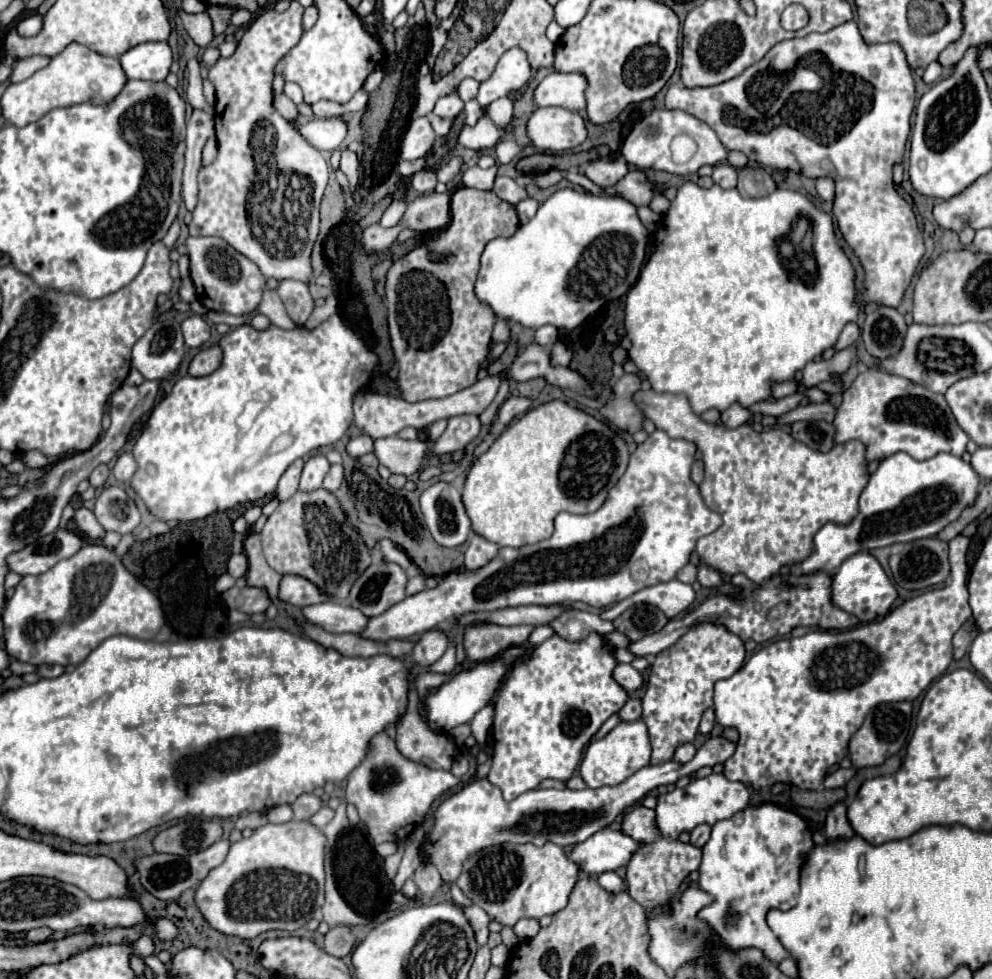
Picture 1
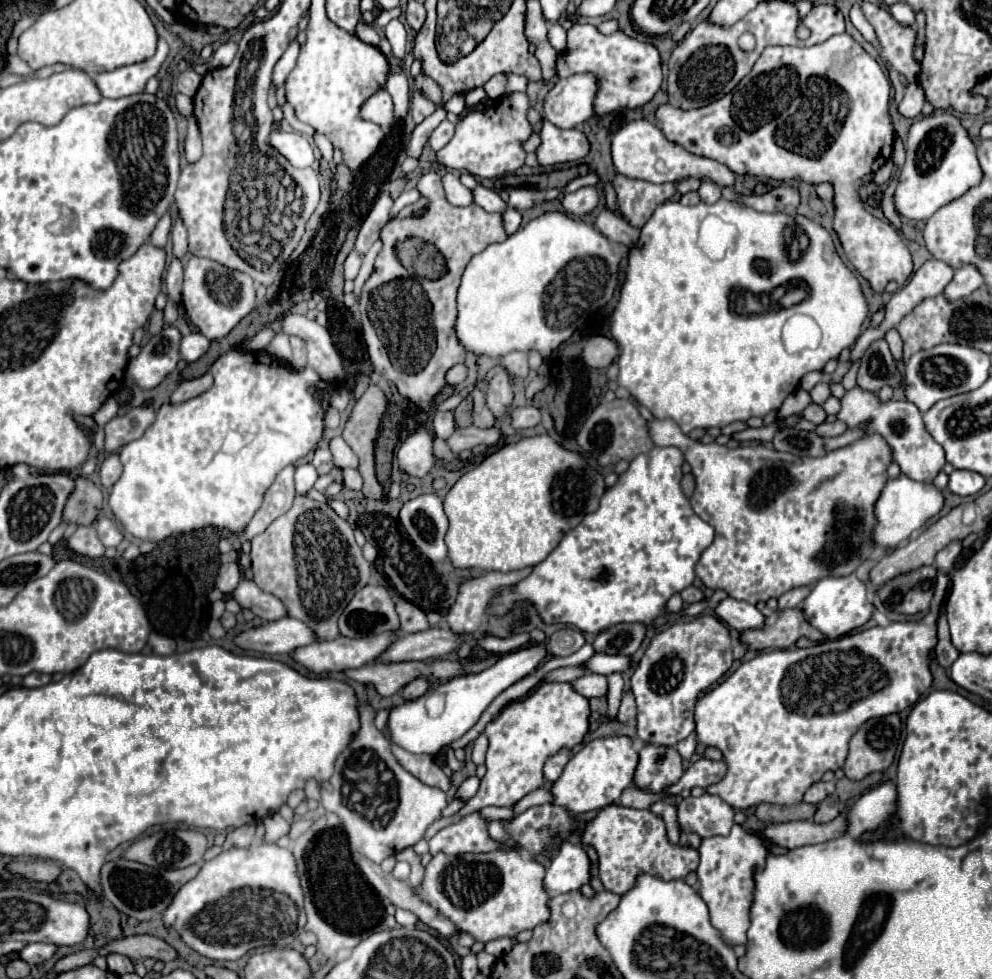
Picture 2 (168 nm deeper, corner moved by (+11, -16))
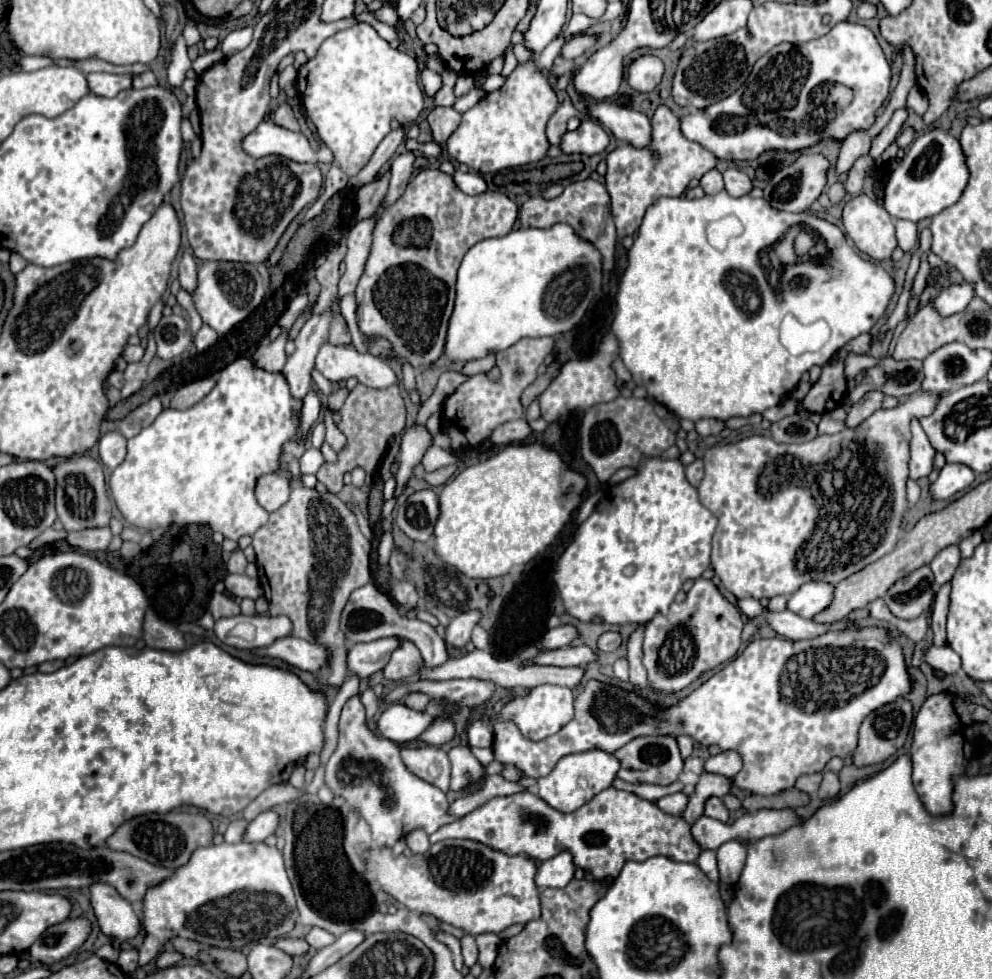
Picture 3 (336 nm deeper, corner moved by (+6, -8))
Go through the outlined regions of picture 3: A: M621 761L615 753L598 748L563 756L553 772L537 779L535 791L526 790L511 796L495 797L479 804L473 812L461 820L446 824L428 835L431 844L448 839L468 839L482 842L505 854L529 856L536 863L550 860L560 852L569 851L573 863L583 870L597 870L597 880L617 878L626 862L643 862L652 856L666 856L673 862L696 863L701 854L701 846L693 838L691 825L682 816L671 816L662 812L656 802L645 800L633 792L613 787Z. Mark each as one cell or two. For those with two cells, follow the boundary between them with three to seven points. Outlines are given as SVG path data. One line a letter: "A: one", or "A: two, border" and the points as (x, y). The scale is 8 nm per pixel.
A: two, border (612, 786), (602, 789), (590, 800), (568, 812), (558, 811), (534, 792)

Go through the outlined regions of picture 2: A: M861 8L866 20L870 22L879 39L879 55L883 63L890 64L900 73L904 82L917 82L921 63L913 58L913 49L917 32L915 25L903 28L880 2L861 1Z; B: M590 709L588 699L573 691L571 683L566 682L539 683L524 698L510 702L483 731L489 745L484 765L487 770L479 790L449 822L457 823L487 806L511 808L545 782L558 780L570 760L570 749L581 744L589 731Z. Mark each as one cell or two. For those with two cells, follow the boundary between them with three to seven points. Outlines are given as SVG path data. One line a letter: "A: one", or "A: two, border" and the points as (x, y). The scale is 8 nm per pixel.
A: one
B: two, border (570, 748), (565, 746), (558, 749), (543, 763), (540, 774), (545, 781)

